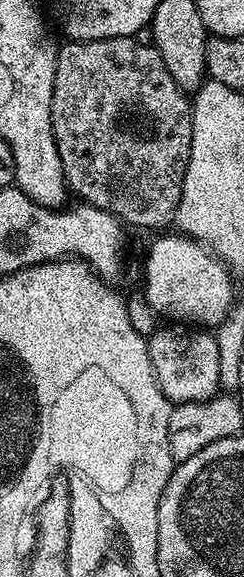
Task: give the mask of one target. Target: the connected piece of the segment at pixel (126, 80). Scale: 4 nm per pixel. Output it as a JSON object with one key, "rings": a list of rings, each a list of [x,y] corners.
{"rings":[[[114,37],[113,39],[97,39],[96,41],[68,40],[63,44],[58,46],[57,71],[53,75],[51,126],[57,143],[57,151],[61,155],[63,174],[67,180],[68,190],[74,196],[76,193],[79,196],[76,198],[80,202],[109,211],[128,226],[136,225],[139,229],[159,229],[155,231],[166,230],[170,226],[167,224],[174,217],[180,216],[181,191],[185,183],[185,171],[189,167],[189,155],[191,154],[191,101],[185,96],[183,90],[177,87],[173,75],[169,75],[161,55],[155,50],[154,45],[142,46],[135,42],[133,37]]]}

